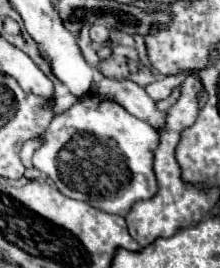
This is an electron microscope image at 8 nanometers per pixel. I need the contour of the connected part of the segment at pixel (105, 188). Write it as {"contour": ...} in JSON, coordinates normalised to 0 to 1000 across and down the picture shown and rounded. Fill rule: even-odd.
{"contour":[[[386,351],[305,418],[232,448],[195,515],[205,537],[159,567],[150,619],[214,649],[268,716],[332,746],[405,754],[423,776],[495,799],[577,806],[614,754],[677,746],[714,724],[695,567],[723,537],[723,493],[514,373]],[[495,522],[532,530],[559,597],[514,582]]]}

